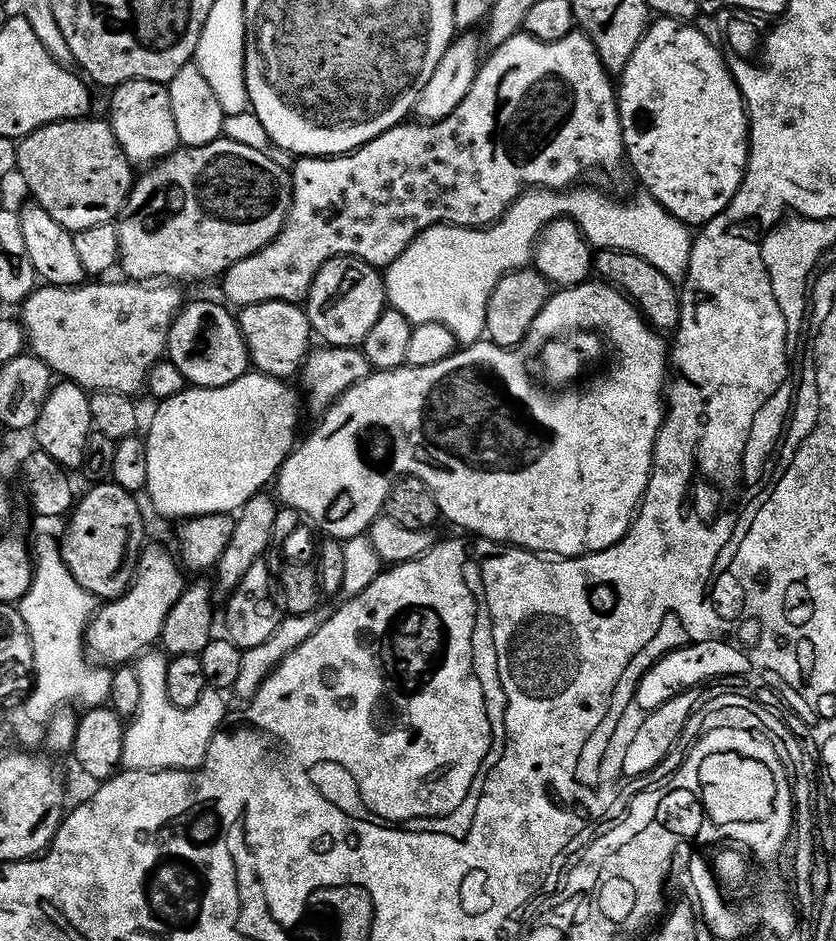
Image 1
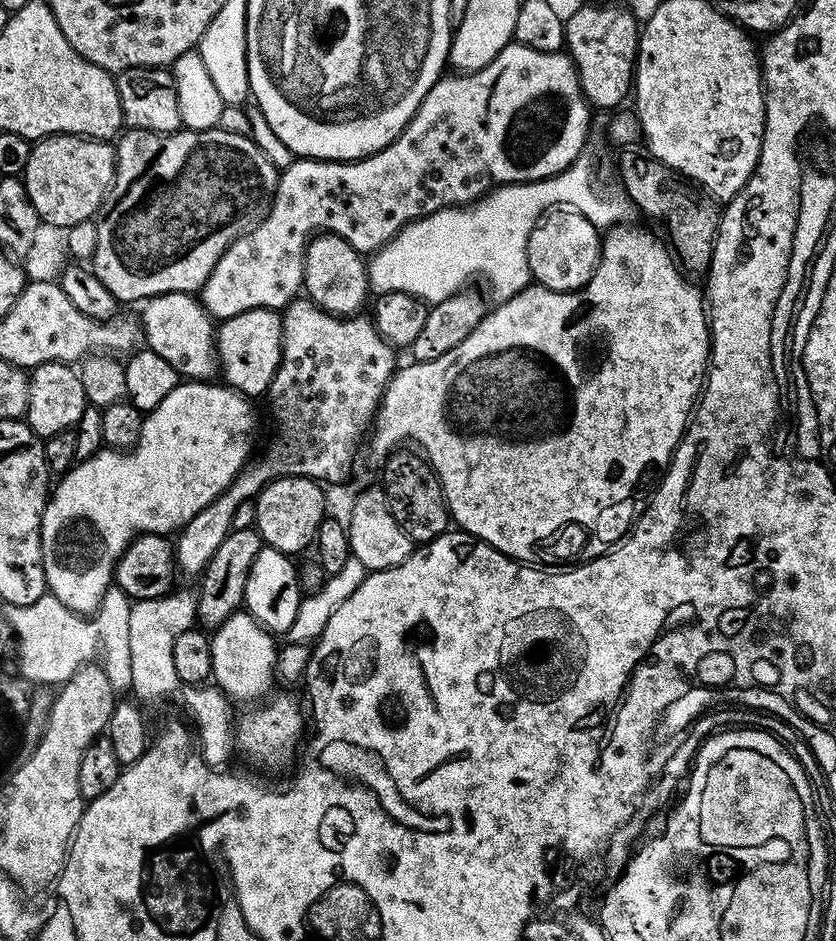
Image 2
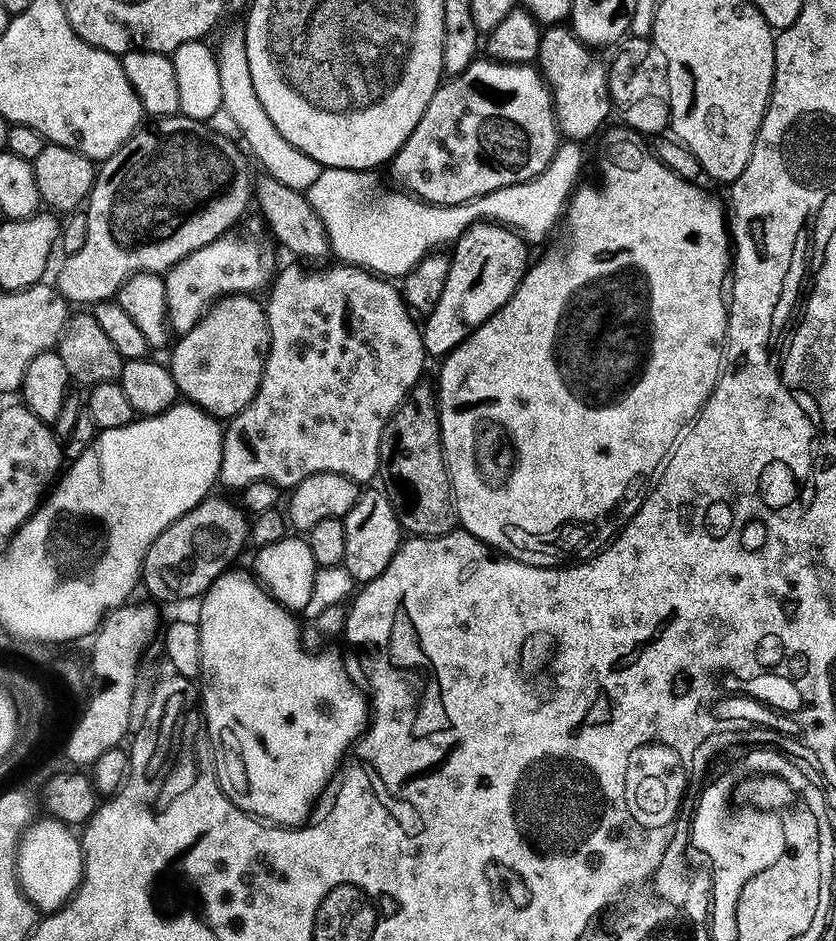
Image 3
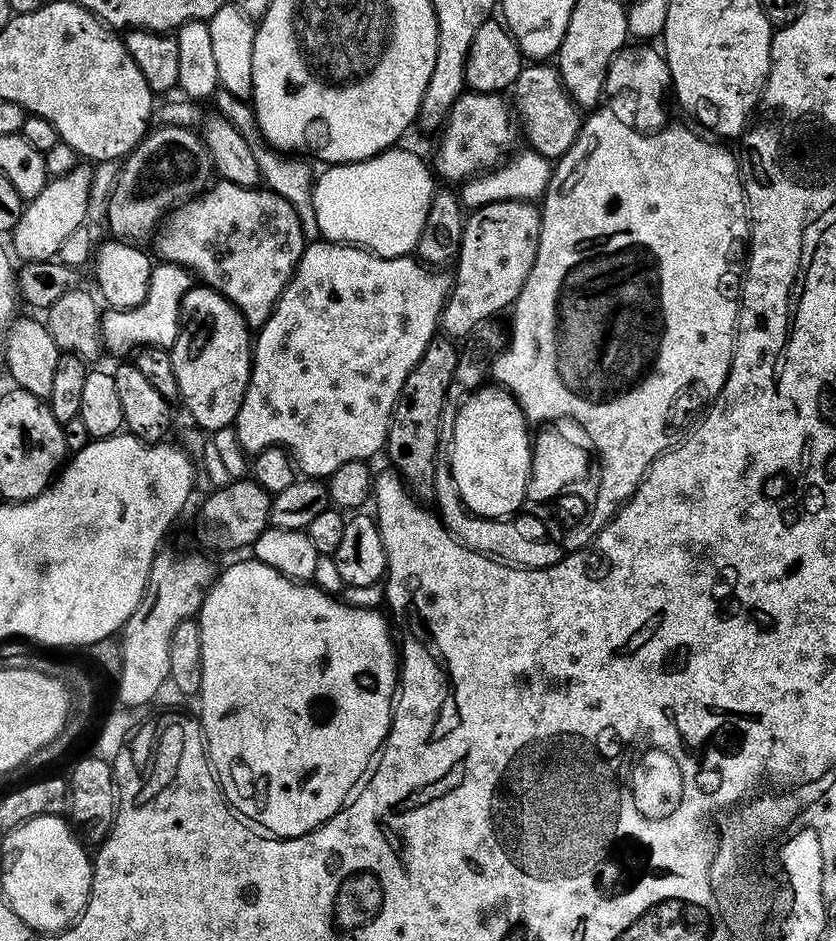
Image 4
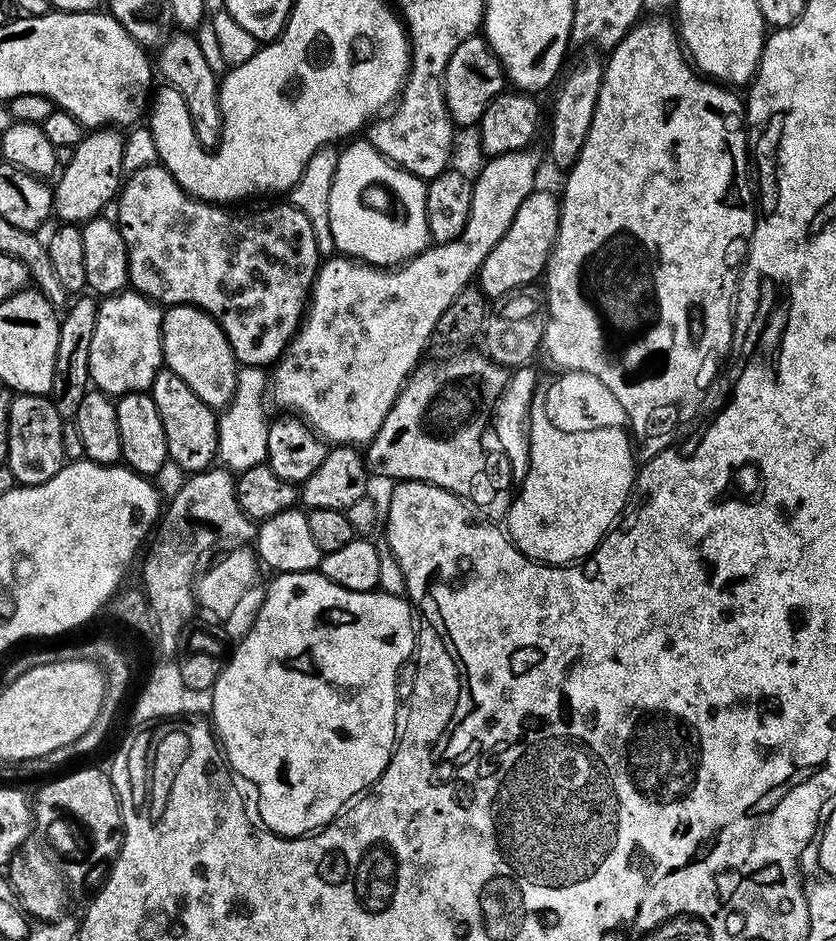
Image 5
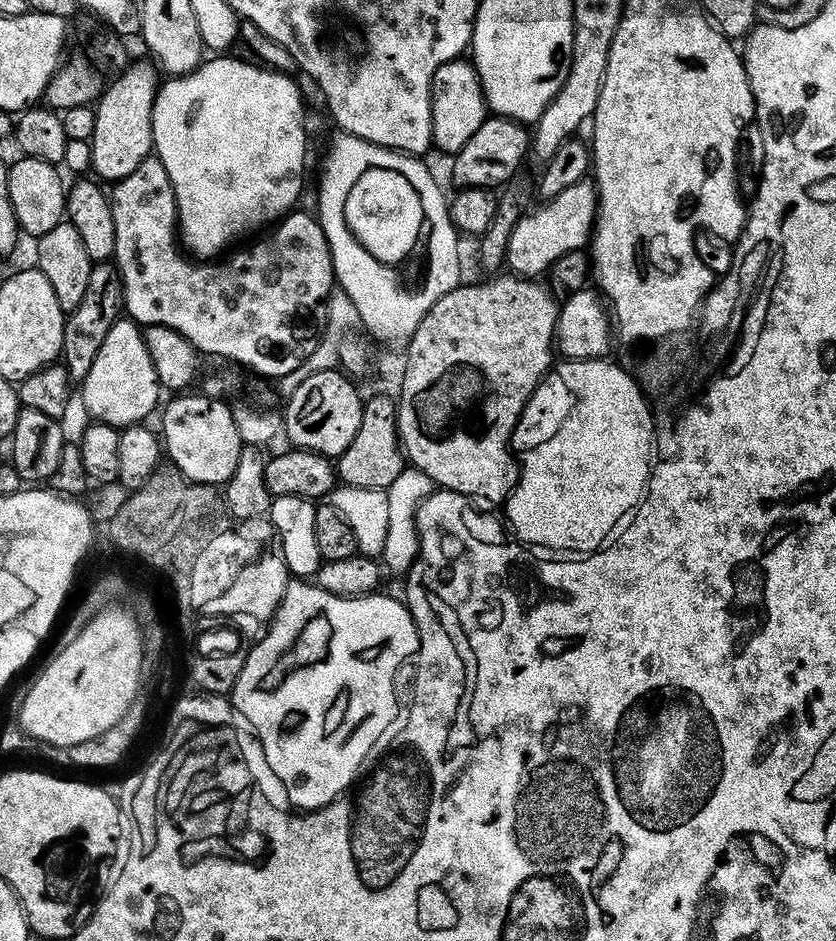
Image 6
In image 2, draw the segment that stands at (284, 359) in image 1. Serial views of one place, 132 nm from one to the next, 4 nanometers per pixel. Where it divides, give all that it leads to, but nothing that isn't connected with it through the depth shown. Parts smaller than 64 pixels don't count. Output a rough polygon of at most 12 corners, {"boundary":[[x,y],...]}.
{"boundary":[[282,316],[219,321],[223,383],[263,397],[282,358]]}

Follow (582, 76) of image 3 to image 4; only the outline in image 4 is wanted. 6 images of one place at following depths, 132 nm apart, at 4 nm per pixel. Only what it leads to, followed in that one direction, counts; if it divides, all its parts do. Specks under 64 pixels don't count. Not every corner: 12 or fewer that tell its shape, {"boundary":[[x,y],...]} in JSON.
{"boundary":[[525,63],[510,104],[527,147],[555,162],[582,112],[551,63]]}

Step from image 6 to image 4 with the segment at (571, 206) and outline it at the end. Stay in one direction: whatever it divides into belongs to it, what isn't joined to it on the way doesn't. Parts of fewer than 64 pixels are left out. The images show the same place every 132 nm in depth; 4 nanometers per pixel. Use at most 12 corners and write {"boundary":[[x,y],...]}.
{"boundary":[[492,200],[463,221],[442,313],[449,337],[511,309],[540,208]]}

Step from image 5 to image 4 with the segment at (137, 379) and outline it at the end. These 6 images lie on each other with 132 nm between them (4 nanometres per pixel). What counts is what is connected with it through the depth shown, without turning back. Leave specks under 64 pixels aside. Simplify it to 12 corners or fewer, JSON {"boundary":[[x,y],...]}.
{"boundary":[[157,263],[146,298],[108,308],[105,349],[171,349],[193,273]]}

